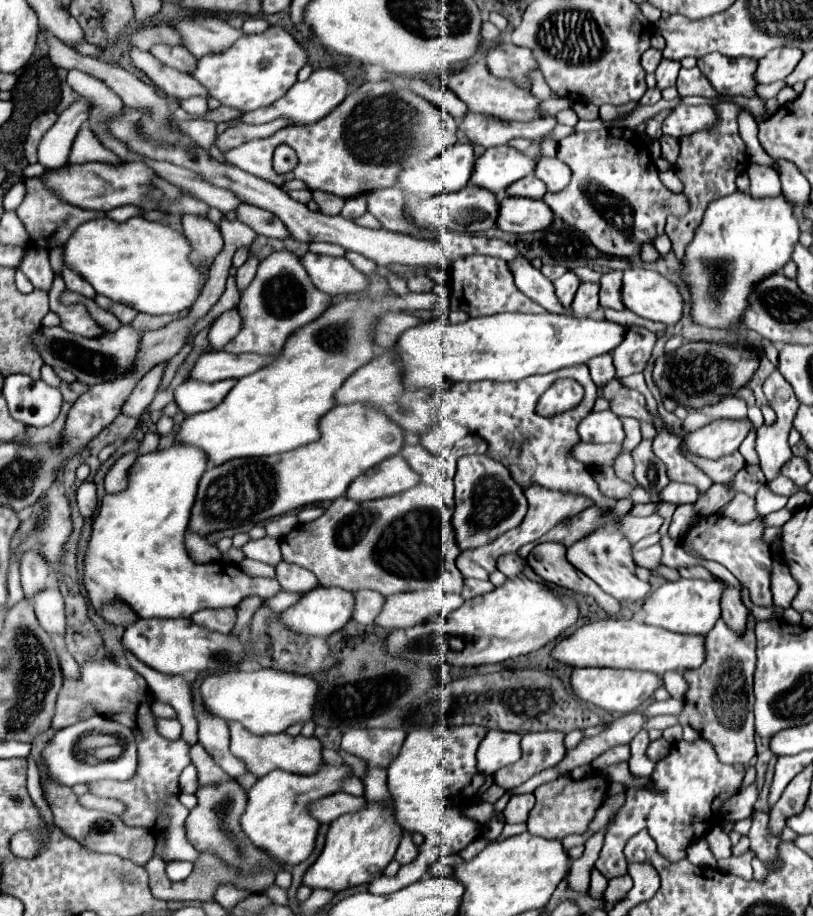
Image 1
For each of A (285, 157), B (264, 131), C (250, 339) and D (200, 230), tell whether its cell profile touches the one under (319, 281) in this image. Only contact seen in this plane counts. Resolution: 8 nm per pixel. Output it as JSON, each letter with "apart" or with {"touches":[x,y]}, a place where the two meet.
{"A":"apart","B":"apart","C":{"touches":[313,283]},"D":"apart"}

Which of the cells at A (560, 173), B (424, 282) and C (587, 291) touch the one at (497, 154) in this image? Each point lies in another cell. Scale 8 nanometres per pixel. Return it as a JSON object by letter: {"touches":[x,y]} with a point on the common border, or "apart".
{"A":{"touches":[535,165]},"B":"apart","C":"apart"}

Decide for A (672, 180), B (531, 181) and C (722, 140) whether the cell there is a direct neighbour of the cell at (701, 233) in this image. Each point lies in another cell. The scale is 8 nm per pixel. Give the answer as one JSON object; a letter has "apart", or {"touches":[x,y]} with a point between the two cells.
{"A":"apart","B":"apart","C":{"touches":[701,218]}}

